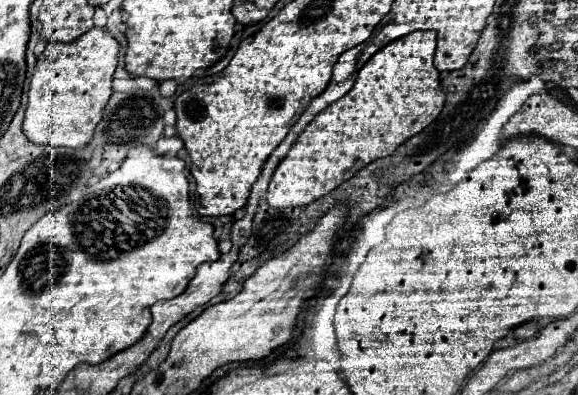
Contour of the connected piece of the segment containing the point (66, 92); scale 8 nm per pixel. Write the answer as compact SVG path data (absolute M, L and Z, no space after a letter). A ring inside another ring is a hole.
M93 27L83 37L73 43L51 43L45 53L37 59L37 67L31 77L29 87L29 103L25 109L23 133L35 145L49 145L49 147L73 147L83 149L93 139L93 131L103 117L103 109L111 97L111 79L117 67L119 57L119 43L99 27Z

